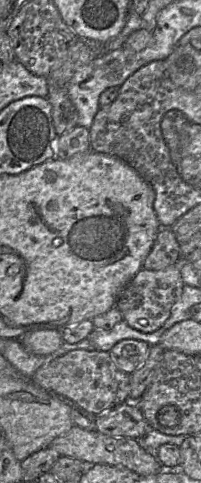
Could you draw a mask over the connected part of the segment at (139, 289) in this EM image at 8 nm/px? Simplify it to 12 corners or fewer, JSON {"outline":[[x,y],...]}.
{"outline":[[177,264],[141,268],[115,306],[130,327],[167,321],[184,282]]}

